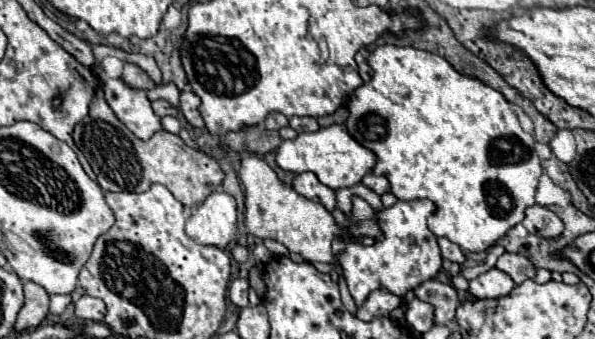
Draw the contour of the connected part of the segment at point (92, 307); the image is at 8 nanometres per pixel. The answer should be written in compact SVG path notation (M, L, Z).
M83 295L77 303L75 303L75 315L83 321L97 321L101 323L103 321L103 315L107 313L107 307L101 299L95 299L95 297L89 297L89 295Z

